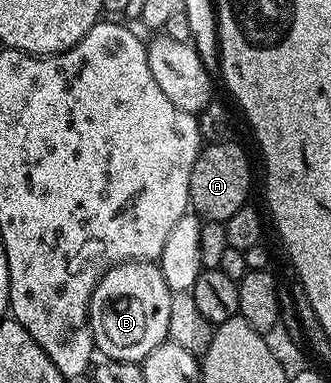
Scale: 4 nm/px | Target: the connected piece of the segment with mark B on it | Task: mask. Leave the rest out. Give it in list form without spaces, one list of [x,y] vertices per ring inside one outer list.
[[[124,261],[121,265],[113,265],[110,267],[99,279],[99,283],[95,287],[95,291],[89,300],[89,326],[91,327],[91,335],[93,336],[93,344],[96,352],[100,354],[102,358],[110,361],[135,361],[138,363],[144,361],[146,355],[151,351],[155,351],[155,347],[159,347],[159,343],[166,341],[169,336],[169,332],[167,331],[167,318],[171,312],[172,294],[161,274],[160,264],[151,261]]]

